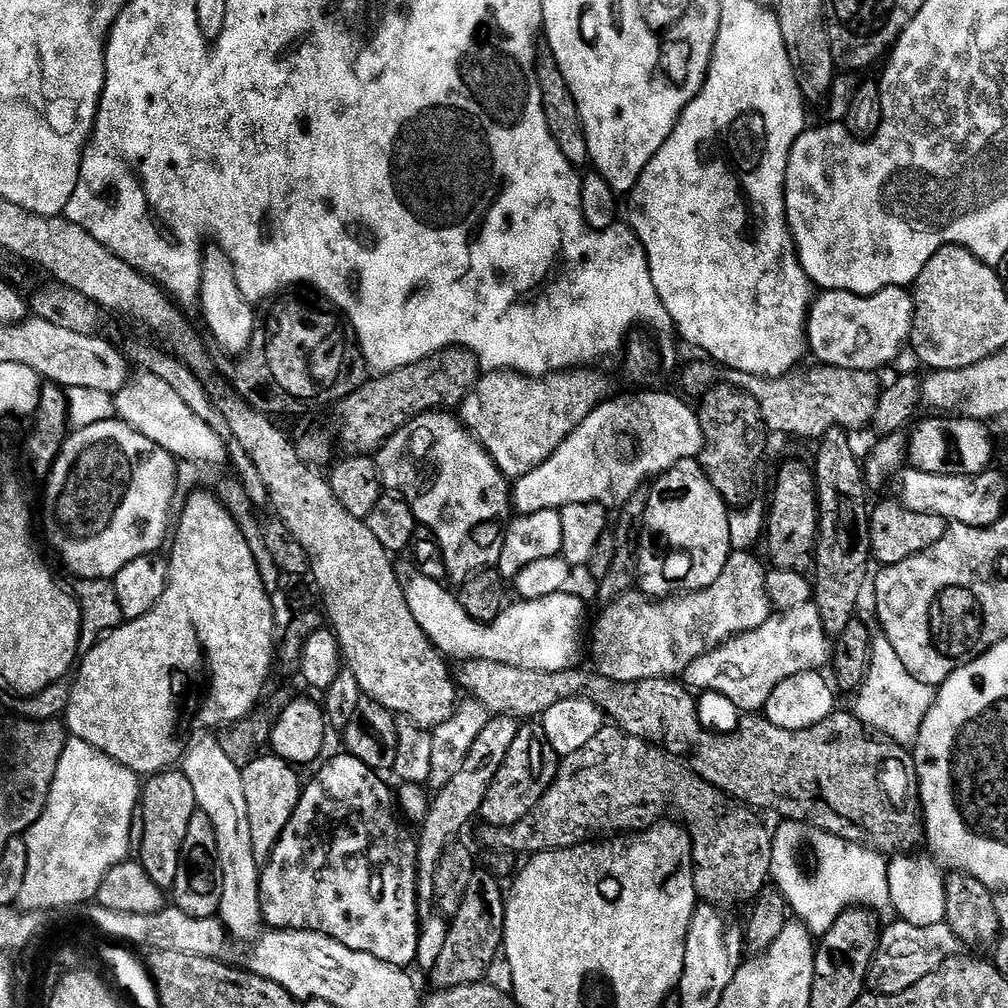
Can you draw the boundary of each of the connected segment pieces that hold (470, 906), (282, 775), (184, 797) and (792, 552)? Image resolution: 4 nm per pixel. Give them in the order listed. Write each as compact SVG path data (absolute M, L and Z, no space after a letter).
M476 874L462 900L461 909L451 921L444 949L434 961L441 989L460 990L474 986L488 972L503 949L504 895L502 885L492 876Z
M256 758L241 767L247 816L250 822L250 838L256 843L254 854L257 857L269 852L269 846L276 847L280 835L288 825L288 819L293 816L300 805L303 783L299 782L293 767L285 766L281 761L279 762L273 763L268 758L264 760Z
M180 770L161 772L149 779L142 788L142 820L144 816L144 841L140 844L138 863L144 867L150 879L168 890L175 885L182 867L182 853L186 842L186 830L190 818L198 811L194 798L194 786Z
M788 462L778 472L776 488L770 494L768 515L766 518L766 534L770 544L768 546L769 565L774 570L805 573L811 571L815 565L816 538L818 537L819 510L817 505L816 483L813 469L800 462Z

